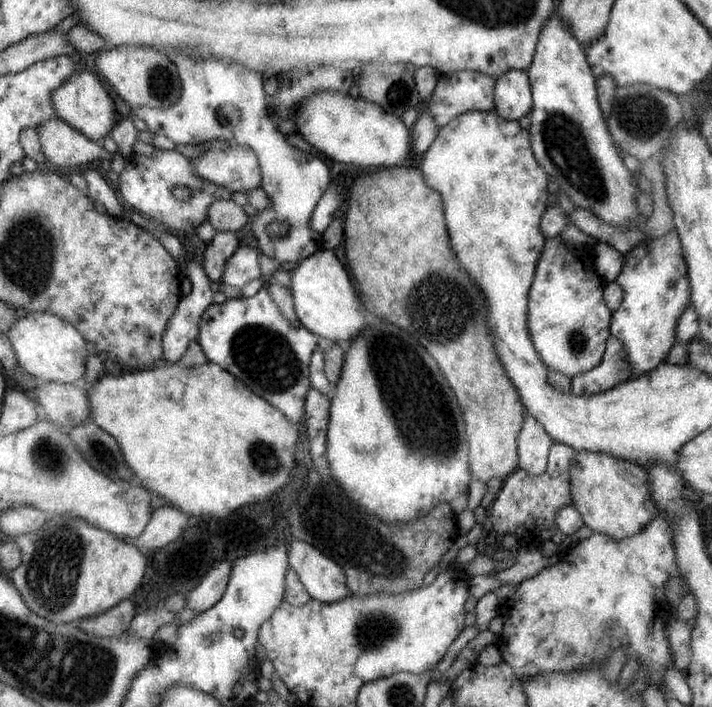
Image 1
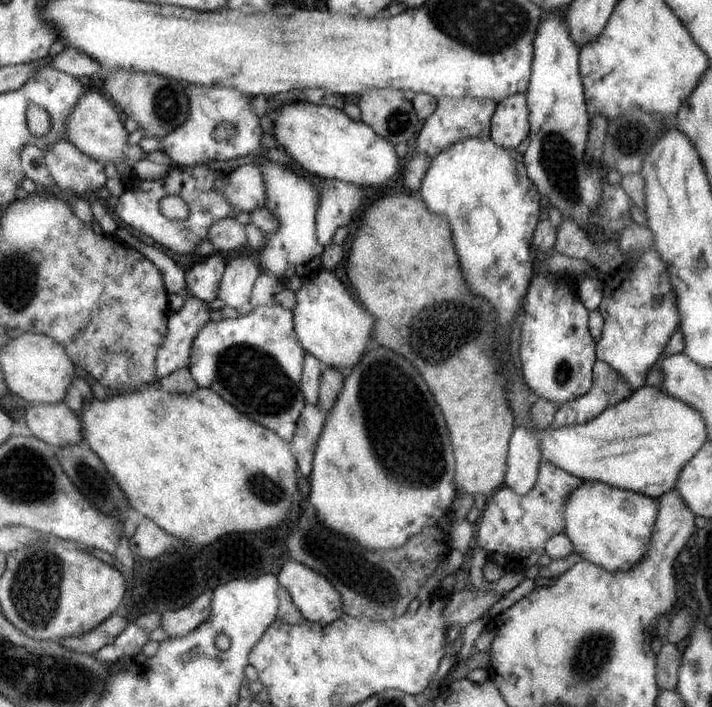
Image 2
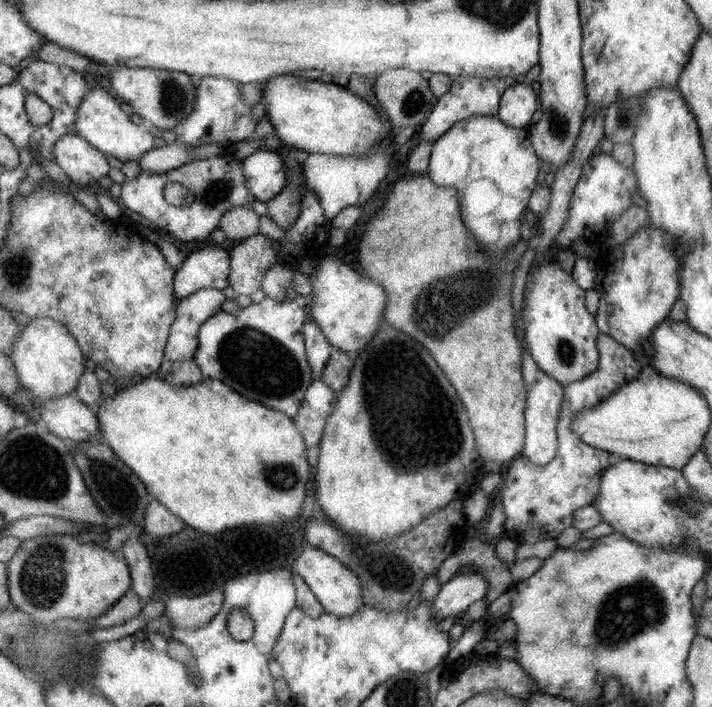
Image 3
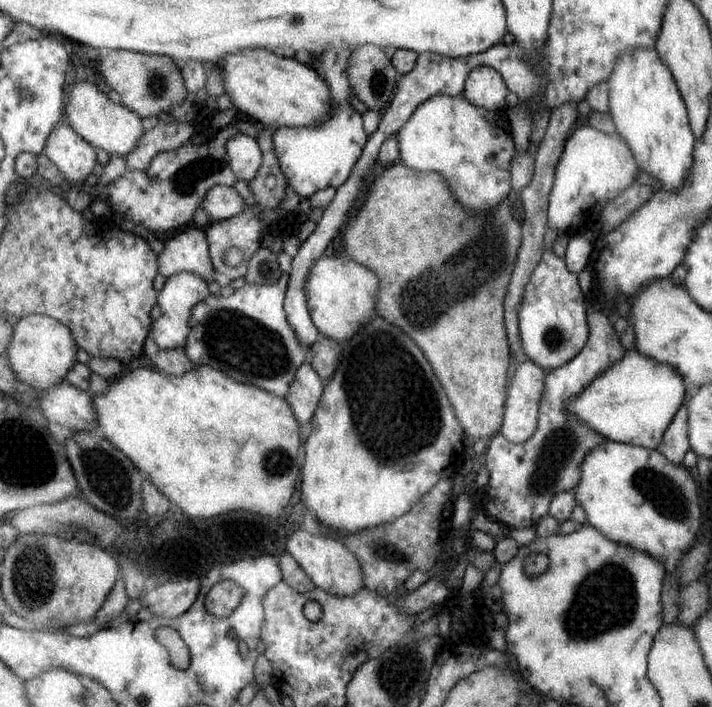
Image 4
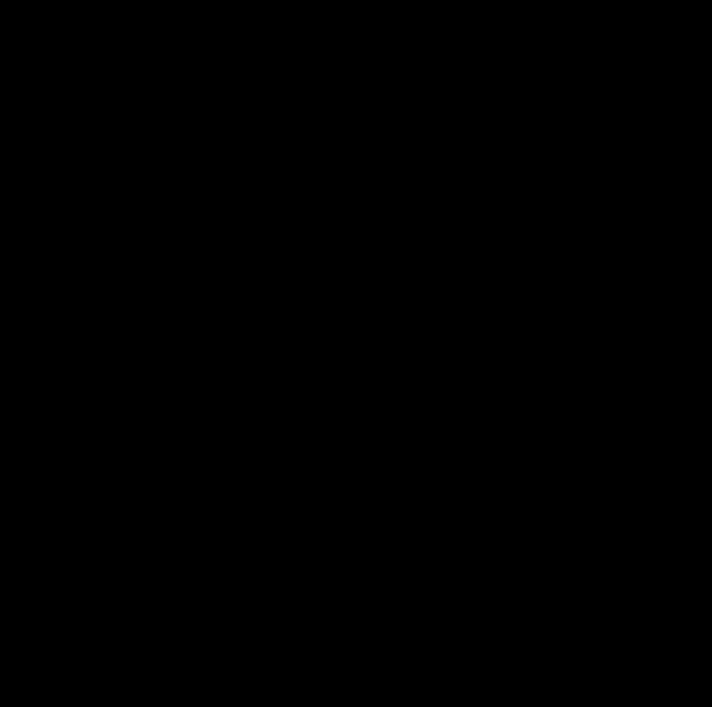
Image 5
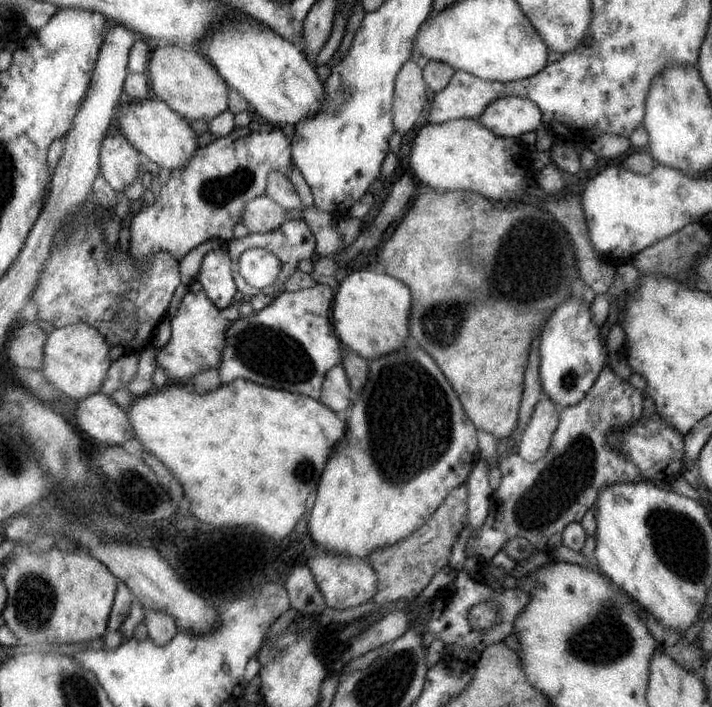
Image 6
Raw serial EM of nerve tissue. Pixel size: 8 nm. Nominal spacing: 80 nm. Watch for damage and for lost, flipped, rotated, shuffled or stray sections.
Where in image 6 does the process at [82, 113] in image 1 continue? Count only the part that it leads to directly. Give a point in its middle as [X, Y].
[154, 128]

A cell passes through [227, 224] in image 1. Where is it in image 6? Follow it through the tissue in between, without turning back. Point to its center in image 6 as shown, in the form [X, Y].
[263, 216]

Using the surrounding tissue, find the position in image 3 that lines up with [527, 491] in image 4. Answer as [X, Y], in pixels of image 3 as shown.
[552, 508]

